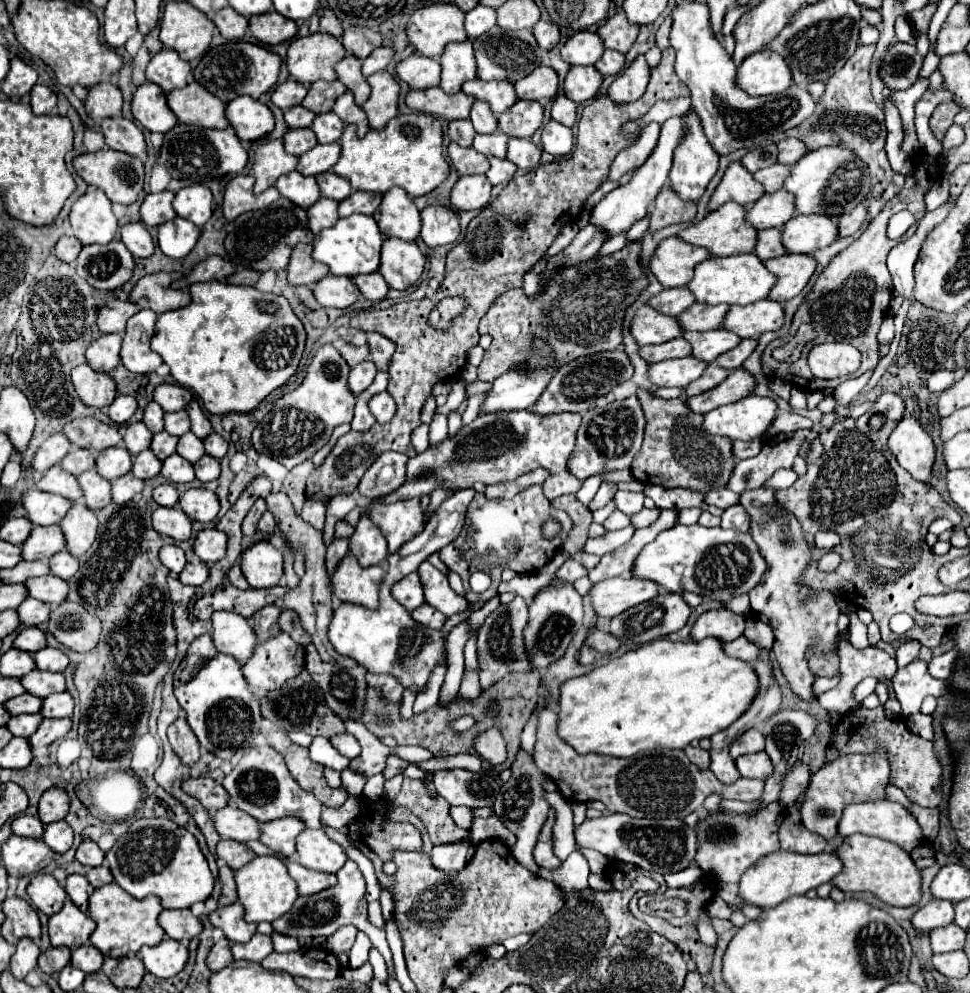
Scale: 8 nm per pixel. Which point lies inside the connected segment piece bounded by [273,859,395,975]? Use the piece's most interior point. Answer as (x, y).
(321, 915)

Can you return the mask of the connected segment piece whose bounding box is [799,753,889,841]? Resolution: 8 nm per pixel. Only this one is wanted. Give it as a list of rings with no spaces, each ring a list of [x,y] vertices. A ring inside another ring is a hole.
[[[851,753],[837,757],[833,761],[823,763],[813,775],[807,787],[805,799],[801,803],[801,821],[811,833],[817,833],[831,841],[837,835],[837,823],[847,805],[861,803],[861,801],[883,801],[885,787],[889,783],[889,767],[883,755],[865,755],[865,753]]]

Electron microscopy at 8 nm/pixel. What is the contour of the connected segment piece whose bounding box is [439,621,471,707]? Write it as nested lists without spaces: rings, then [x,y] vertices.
[[[461,621],[459,625],[455,625],[449,633],[447,633],[447,675],[441,687],[441,695],[439,695],[439,705],[447,707],[459,691],[461,679],[464,674],[464,647],[467,639],[471,637],[471,627],[467,621]]]

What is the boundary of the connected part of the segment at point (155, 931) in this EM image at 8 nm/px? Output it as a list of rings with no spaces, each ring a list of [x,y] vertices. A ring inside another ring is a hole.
[[[115,881],[103,885],[93,891],[89,899],[89,917],[97,923],[95,933],[91,933],[89,941],[105,955],[105,957],[127,957],[139,953],[143,945],[159,945],[165,937],[165,931],[157,923],[159,913],[163,911],[161,899],[149,895],[141,901],[135,901],[127,891],[123,891]]]

